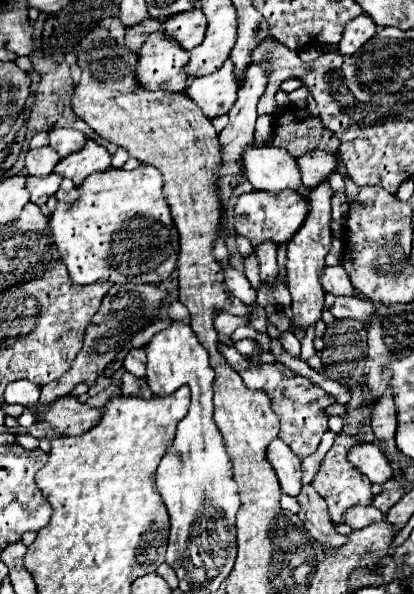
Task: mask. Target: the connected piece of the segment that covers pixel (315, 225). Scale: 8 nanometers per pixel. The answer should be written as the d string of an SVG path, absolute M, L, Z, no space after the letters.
M322 182L320 186L312 188L310 194L306 194L310 204L310 214L304 222L304 226L296 232L292 242L288 242L288 290L292 294L292 314L294 326L300 326L306 330L308 326L314 326L316 320L322 316L324 310L324 288L320 286L320 270L324 270L324 258L330 252L332 246L332 232L330 232L330 198L332 188L328 182Z

